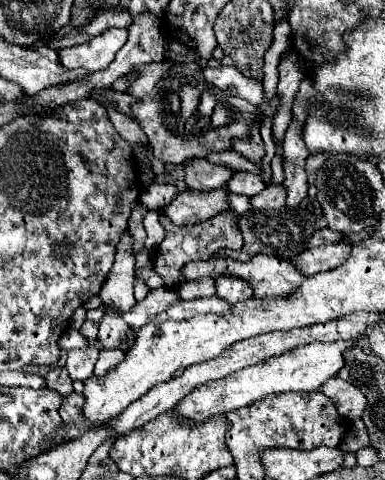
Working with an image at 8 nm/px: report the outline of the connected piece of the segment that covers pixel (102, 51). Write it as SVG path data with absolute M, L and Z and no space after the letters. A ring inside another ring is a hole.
M107 28L103 34L71 48L59 50L59 60L65 68L85 68L89 72L97 72L107 68L113 60L117 50L127 42L127 30Z

